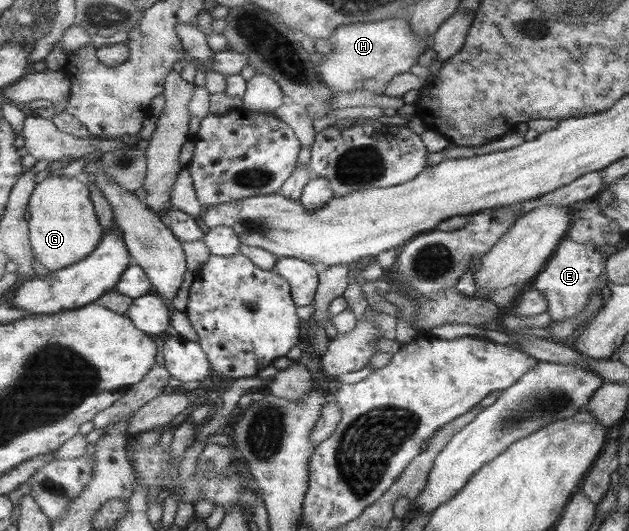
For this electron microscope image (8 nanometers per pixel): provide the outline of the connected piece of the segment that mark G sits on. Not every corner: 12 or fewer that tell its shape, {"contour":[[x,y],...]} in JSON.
{"contour":[[79,177],[35,188],[30,229],[51,272],[94,254],[106,228]]}

